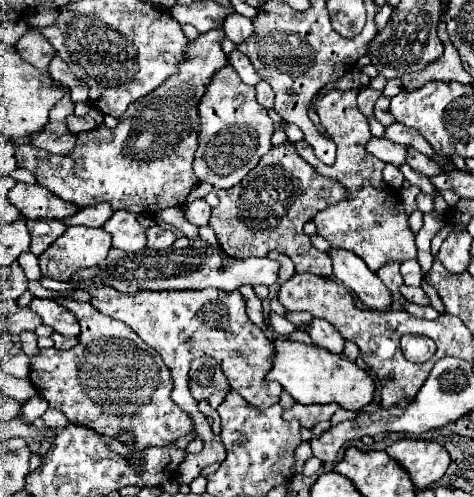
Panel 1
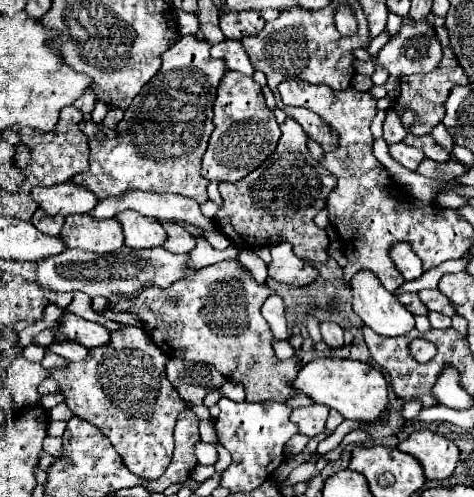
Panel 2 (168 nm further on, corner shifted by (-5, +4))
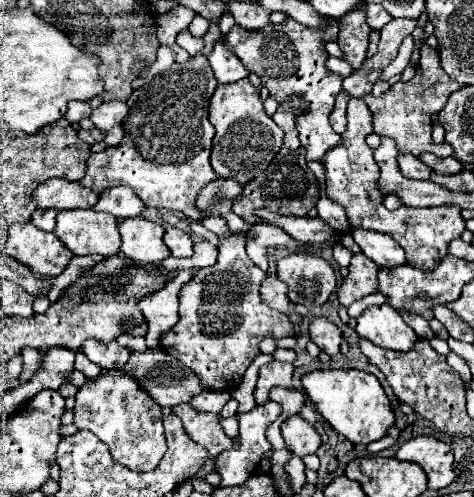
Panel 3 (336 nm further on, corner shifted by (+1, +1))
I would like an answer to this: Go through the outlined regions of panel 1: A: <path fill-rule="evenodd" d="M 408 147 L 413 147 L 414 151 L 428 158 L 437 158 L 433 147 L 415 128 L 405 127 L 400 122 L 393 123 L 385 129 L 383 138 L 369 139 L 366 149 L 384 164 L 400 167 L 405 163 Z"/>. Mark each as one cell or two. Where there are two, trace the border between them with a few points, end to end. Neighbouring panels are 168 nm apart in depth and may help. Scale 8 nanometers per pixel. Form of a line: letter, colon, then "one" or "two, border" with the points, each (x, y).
A: two, border (384, 138), (395, 143), (401, 143), (407, 147)

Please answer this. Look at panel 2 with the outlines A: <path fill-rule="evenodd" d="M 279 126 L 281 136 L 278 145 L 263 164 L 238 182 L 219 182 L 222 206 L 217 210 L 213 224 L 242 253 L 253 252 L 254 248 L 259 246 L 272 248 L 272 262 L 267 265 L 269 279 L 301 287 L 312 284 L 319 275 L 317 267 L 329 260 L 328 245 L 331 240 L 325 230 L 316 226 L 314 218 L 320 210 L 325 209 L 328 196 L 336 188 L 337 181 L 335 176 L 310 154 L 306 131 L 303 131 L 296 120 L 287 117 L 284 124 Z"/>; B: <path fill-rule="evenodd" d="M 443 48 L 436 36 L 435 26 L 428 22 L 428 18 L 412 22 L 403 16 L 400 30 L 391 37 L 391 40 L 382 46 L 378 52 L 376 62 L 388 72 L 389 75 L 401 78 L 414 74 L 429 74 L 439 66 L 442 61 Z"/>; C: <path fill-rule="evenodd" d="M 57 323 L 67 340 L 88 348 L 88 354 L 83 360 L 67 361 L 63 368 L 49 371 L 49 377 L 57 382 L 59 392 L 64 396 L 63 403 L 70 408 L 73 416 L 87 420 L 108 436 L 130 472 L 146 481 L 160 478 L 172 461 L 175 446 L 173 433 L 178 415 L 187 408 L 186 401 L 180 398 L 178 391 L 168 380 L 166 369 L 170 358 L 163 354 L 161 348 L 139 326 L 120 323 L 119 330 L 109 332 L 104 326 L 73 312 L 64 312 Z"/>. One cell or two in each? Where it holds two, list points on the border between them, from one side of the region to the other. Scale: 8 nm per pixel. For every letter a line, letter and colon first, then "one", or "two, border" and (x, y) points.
A: two, border (271, 247), (280, 241), (286, 242), (300, 258), (316, 267)
B: one
C: two, border (109, 332), (108, 343), (88, 349)

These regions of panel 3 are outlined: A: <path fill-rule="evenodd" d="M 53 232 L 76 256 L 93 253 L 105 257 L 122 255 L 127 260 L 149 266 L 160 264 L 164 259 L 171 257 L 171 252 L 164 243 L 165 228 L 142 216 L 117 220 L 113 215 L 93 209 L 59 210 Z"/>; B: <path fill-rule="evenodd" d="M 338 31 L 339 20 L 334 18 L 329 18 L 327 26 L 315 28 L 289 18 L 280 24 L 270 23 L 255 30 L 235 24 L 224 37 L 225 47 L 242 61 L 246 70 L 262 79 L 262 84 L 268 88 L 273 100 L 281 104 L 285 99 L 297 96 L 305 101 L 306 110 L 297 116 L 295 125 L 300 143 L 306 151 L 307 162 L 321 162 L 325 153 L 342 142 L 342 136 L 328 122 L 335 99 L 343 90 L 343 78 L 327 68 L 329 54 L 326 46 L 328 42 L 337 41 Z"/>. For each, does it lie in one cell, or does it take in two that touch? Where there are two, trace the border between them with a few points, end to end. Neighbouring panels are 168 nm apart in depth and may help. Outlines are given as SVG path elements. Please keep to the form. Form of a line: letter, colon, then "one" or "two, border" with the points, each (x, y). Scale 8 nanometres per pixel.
A: two, border (119, 220), (117, 226), (120, 235), (120, 254)
B: one

